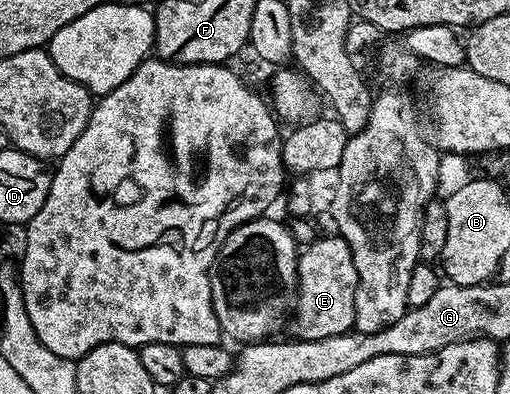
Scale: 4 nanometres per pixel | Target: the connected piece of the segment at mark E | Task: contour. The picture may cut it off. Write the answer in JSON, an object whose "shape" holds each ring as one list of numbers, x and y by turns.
{"shape":[[317,237,316,240,305,245,298,254,298,301,294,307,294,319,296,318,296,334,297,339,305,338,306,340,322,340,326,336,338,336,339,334,347,334,355,327,356,324,356,289,358,288,358,272,354,268,354,256,350,244,346,244,346,240,342,237]]}

